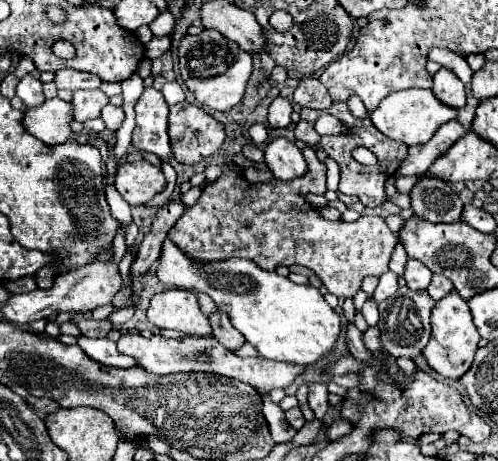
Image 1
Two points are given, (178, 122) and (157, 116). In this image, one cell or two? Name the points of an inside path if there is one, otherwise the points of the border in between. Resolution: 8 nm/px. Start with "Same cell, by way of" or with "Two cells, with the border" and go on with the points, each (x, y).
Two cells, with the border (170, 106), (168, 114), (168, 134), (171, 142), (172, 159)

